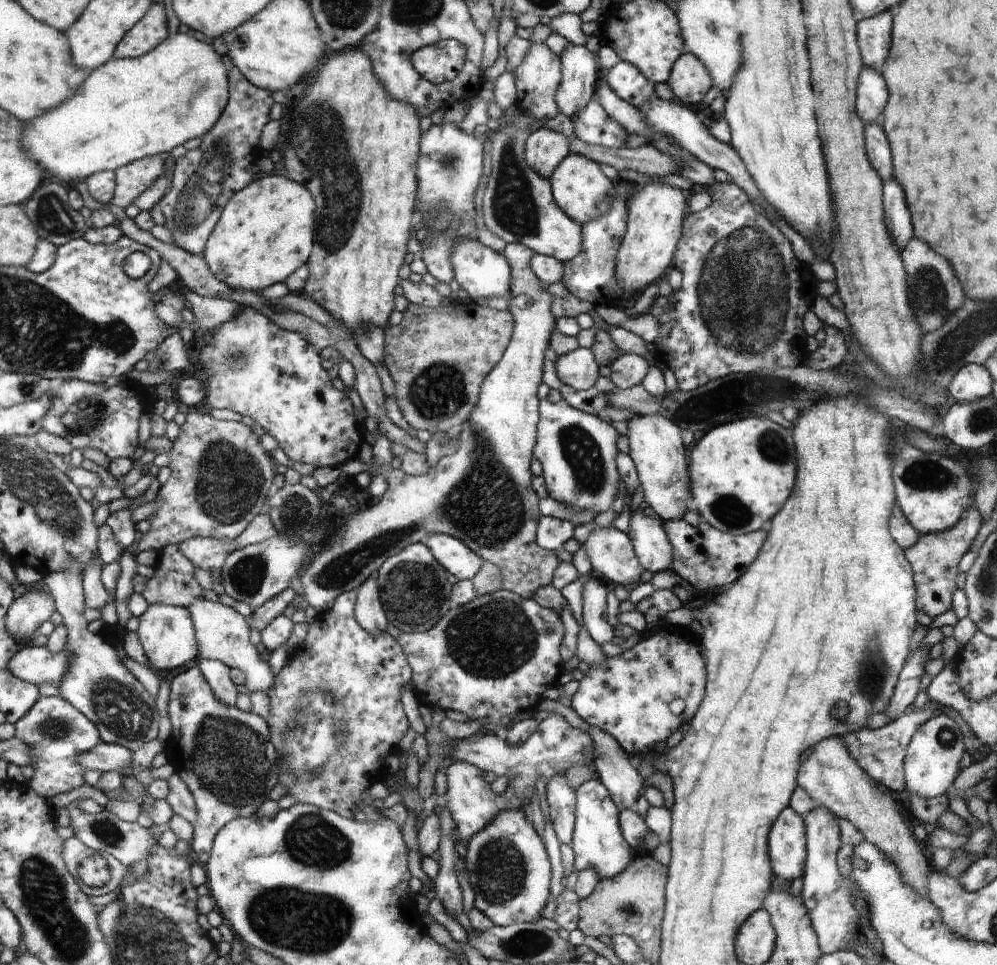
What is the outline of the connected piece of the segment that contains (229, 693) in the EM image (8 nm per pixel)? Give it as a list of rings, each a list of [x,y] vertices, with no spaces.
[[[203,660],[199,665],[202,667],[206,678],[209,679],[218,698],[231,706],[232,710],[238,710],[236,702],[238,702],[240,692],[238,691],[238,684],[234,682],[231,675],[233,668],[221,660]]]

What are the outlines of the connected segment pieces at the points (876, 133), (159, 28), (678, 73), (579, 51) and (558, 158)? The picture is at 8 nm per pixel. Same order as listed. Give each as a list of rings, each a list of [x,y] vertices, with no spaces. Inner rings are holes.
[[[881,122],[865,124],[865,150],[868,152],[869,162],[876,168],[881,179],[892,180],[894,174],[892,148]]]
[[[154,3],[143,21],[130,30],[128,37],[117,49],[117,58],[136,59],[161,46],[171,36],[167,5]]]
[[[691,53],[682,54],[667,82],[675,100],[682,105],[698,104],[712,88],[712,76],[705,64]]]
[[[569,43],[559,56],[561,61],[561,82],[555,95],[555,104],[559,112],[571,118],[584,109],[596,94],[596,82],[601,76],[596,54],[589,52],[584,45]]]
[[[542,127],[529,134],[525,143],[526,160],[541,178],[550,179],[560,163],[571,153],[569,139],[554,130]]]

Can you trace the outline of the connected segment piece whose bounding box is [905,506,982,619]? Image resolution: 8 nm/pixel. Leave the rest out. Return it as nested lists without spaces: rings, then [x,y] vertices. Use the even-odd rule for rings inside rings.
[[[970,506],[952,529],[943,530],[939,534],[919,534],[916,544],[905,550],[905,557],[913,564],[918,612],[935,619],[952,609],[952,597],[957,589],[956,578],[960,573],[960,559],[970,550],[981,524],[980,512]]]

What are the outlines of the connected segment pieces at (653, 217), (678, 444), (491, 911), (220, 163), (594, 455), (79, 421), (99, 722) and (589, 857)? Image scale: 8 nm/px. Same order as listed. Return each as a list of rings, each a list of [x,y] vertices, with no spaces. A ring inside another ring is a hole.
[[[650,180],[644,187],[636,188],[635,191],[632,193],[634,198],[628,206],[628,232],[625,234],[620,251],[616,256],[618,284],[622,286],[622,292],[630,292],[630,294],[642,293],[642,288],[646,288],[648,284],[652,284],[654,280],[664,276],[666,268],[670,266],[672,258],[676,256],[674,250],[677,250],[676,244],[680,244],[680,232],[684,232],[686,216],[686,198],[684,198],[682,190]]]
[[[634,415],[628,424],[630,458],[636,466],[639,484],[643,488],[645,505],[652,507],[663,521],[684,519],[690,512],[689,461],[686,459],[681,427],[660,415]]]
[[[503,809],[492,824],[470,838],[466,848],[464,860],[475,894],[474,907],[501,927],[541,920],[550,896],[550,862],[544,842],[522,812]]]
[[[231,61],[228,68],[231,98],[221,122],[202,139],[198,149],[177,160],[173,188],[159,205],[171,232],[171,242],[198,256],[205,254],[229,202],[256,178],[252,172],[254,150],[260,144],[261,133],[275,104],[272,92],[250,84]]]
[[[540,401],[540,422],[538,422],[538,440],[536,455],[542,465],[542,476],[546,483],[548,496],[556,502],[568,504],[576,510],[594,510],[594,516],[611,510],[619,492],[620,472],[616,464],[616,456],[620,454],[617,447],[618,431],[610,422],[582,412],[567,402]]]
[[[80,379],[56,381],[52,393],[56,396],[54,408],[44,420],[44,429],[66,438],[84,453],[88,448],[96,448],[104,452],[112,462],[119,458],[132,459],[136,454],[140,447],[142,416],[154,412],[158,400],[151,395],[148,386],[134,379],[114,386]]]
[[[74,562],[74,566],[70,566],[66,572],[58,570],[47,575],[44,584],[48,586],[57,602],[57,611],[63,617],[63,622],[68,626],[69,640],[67,649],[72,656],[72,666],[70,672],[66,676],[66,680],[62,686],[59,686],[60,695],[66,698],[68,702],[78,707],[100,730],[102,730],[102,738],[110,744],[122,744],[134,753],[140,750],[142,746],[152,742],[160,736],[160,713],[158,710],[158,702],[156,698],[150,694],[150,690],[142,684],[142,681],[128,668],[124,659],[118,656],[116,643],[108,639],[103,634],[94,634],[88,628],[88,620],[84,617],[84,612],[89,607],[86,604],[86,590],[83,583],[82,568],[78,562]]]
[[[590,779],[577,788],[577,820],[571,844],[574,852],[573,870],[598,870],[600,880],[620,877],[633,865],[635,852],[620,830],[620,808],[601,781]]]

